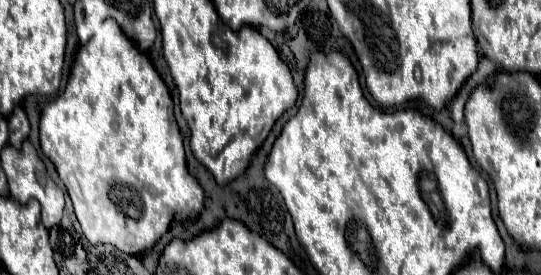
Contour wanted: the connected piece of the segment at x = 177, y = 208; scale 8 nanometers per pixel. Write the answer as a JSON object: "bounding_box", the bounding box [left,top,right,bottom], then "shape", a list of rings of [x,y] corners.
{"bounding_box":[40,20,204,256],"shape":[[[106,20],[102,24],[102,28],[90,38],[90,42],[78,50],[64,94],[58,96],[54,102],[40,106],[40,146],[42,146],[42,152],[56,166],[58,176],[64,182],[66,192],[74,204],[74,214],[80,222],[80,228],[82,228],[82,232],[90,244],[112,244],[124,254],[138,256],[142,252],[152,250],[154,244],[162,238],[162,234],[166,234],[166,230],[170,228],[172,222],[196,220],[204,208],[204,192],[202,192],[200,184],[196,182],[196,178],[186,168],[184,144],[182,144],[182,136],[180,136],[180,130],[178,130],[178,124],[174,118],[174,104],[172,104],[172,98],[168,94],[168,88],[164,86],[162,78],[158,76],[158,72],[154,70],[150,60],[140,50],[136,50],[136,46],[124,36],[120,26],[116,26],[116,20]]]}

